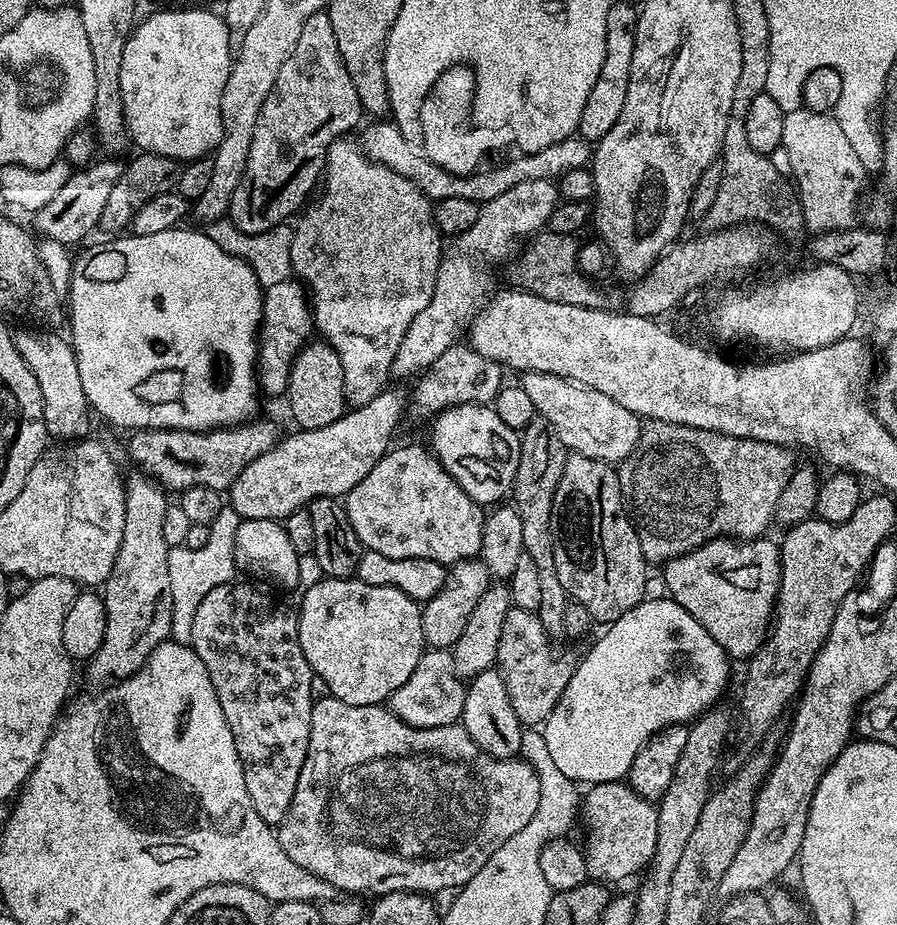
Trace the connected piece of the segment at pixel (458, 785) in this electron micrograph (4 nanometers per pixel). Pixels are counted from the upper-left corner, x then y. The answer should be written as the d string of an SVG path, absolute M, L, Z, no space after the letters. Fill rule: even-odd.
M328 696L321 701L313 703L312 721L310 722L310 746L306 754L306 762L302 766L302 774L298 778L296 793L292 799L291 819L296 819L296 824L288 822L279 829L280 845L288 850L290 858L298 866L302 866L307 872L319 876L321 880L330 882L341 893L360 894L356 892L369 892L372 898L379 898L391 892L444 892L447 888L459 890L464 887L482 866L506 842L506 838L514 838L530 818L538 810L540 801L540 777L526 761L521 758L509 758L499 760L497 756L491 756L483 752L470 738L470 734L459 723L438 726L437 728L415 728L402 718L398 718L392 709L384 704L371 704L370 706L350 706L350 702L342 702L338 698ZM324 804L332 804L332 848L307 848L307 828L316 828L320 819L324 816Z

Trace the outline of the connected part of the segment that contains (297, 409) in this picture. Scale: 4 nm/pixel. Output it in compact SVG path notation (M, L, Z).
M309 342L304 345L292 363L286 401L292 416L301 429L330 426L330 422L338 422L346 411L344 398L344 378L342 362L338 362L338 354L326 342Z

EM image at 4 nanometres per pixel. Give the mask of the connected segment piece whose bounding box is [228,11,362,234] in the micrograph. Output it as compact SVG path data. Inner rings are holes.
M327 11L316 12L308 19L306 26L302 26L302 35L294 50L286 58L286 62L282 62L282 70L278 70L272 95L258 114L258 126L254 130L248 165L228 207L230 219L243 232L250 234L262 234L271 228L281 227L288 219L291 221L309 203L308 195L317 191L326 168L328 147L334 141L347 137L351 133L348 131L359 122L360 116L362 117L362 109L358 90L354 90L354 82L350 82L350 74L346 74L342 54L338 54L334 26L330 26Z

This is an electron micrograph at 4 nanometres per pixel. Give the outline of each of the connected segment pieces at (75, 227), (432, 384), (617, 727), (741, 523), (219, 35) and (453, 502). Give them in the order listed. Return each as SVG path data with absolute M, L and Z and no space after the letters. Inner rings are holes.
M99 159L88 167L73 171L68 177L66 186L58 190L58 194L33 215L34 226L41 237L62 242L70 248L99 227L102 210L105 209L106 201L110 198L124 169L123 163L116 161L119 159L104 159L108 160Z
M457 342L452 344L448 350L436 362L427 368L415 381L416 389L413 387L410 392L410 412L416 416L435 417L441 412L445 412L448 408L453 408L459 404L486 404L491 405L499 394L502 385L505 383L505 369L490 358L484 358L482 354L478 354L478 350L474 350L471 344L467 342Z
M645 598L641 600L638 606L626 610L626 614L622 618L618 618L603 629L604 633L593 642L592 649L585 656L581 655L579 657L576 669L566 686L566 690L562 690L562 698L558 698L558 706L554 706L554 710L544 721L542 725L544 748L548 751L549 758L552 759L553 765L551 767L566 778L577 781L584 786L605 784L615 780L623 781L628 775L638 750L650 737L655 736L657 732L661 732L671 724L687 725L695 720L697 716L701 716L701 714L713 707L719 701L716 699L723 694L724 687L728 684L728 663L730 663L728 653L724 651L722 646L718 646L718 642L714 642L714 638L710 638L710 634L706 634L704 627L695 618L690 614L686 614L686 610L682 610L682 606L675 604L671 598L663 599L651 600L651 598Z
M649 420L641 427L640 440L636 443L636 449L618 465L620 477L620 493L624 496L626 511L631 519L634 530L638 534L638 542L642 546L642 554L649 565L660 566L672 559L700 548L707 540L719 540L721 538L737 538L740 540L754 540L765 535L764 532L772 524L772 519L777 519L777 507L782 492L792 478L794 463L787 447L782 444L767 444L757 440L749 440L742 436L723 436L721 432L711 432L701 428L691 428L681 424L671 424L661 420Z
M188 8L185 12L156 12L132 29L126 46L122 50L122 66L120 67L120 89L122 90L122 106L124 107L124 126L127 135L137 144L140 152L153 152L159 156L168 156L172 160L187 162L207 157L220 144L224 137L222 130L222 90L226 90L226 78L232 69L234 59L234 40L228 31L223 15L207 12L204 8Z
M408 444L405 448L395 448L385 452L384 457L374 466L374 470L370 470L370 474L366 474L366 478L362 478L362 482L358 482L358 486L354 486L354 490L350 490L347 496L343 497L342 503L350 518L350 526L354 526L354 534L358 534L361 545L367 551L386 554L386 558L430 558L445 566L457 564L459 560L471 560L479 557L482 534L484 533L485 509L474 503L470 494L466 494L466 490L462 490L462 486L458 486L458 482L454 482L452 475L442 467L439 460L427 447L424 449L419 448L416 444Z

